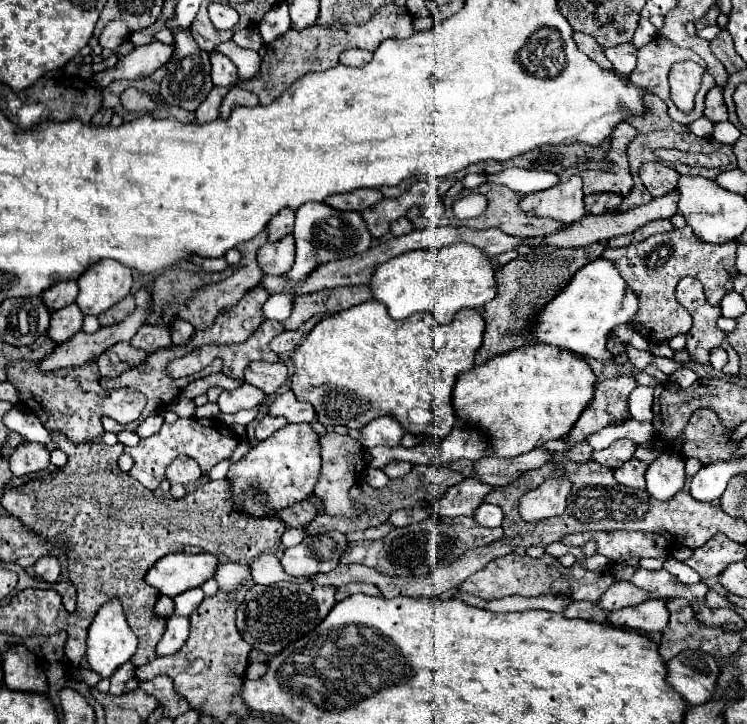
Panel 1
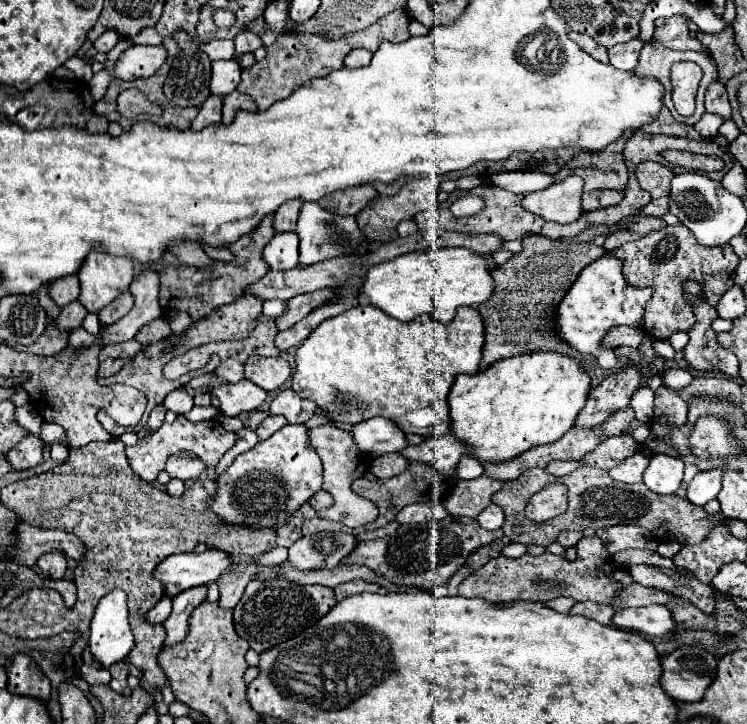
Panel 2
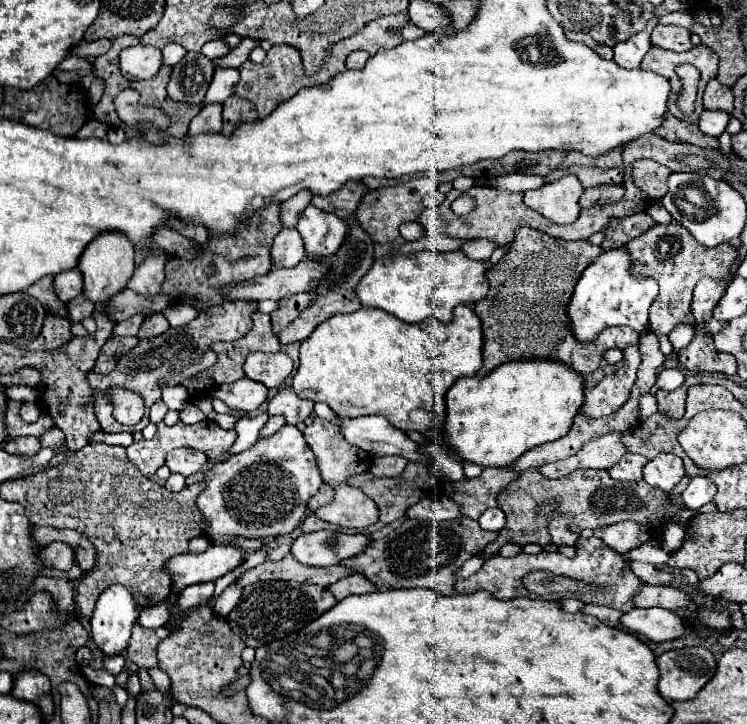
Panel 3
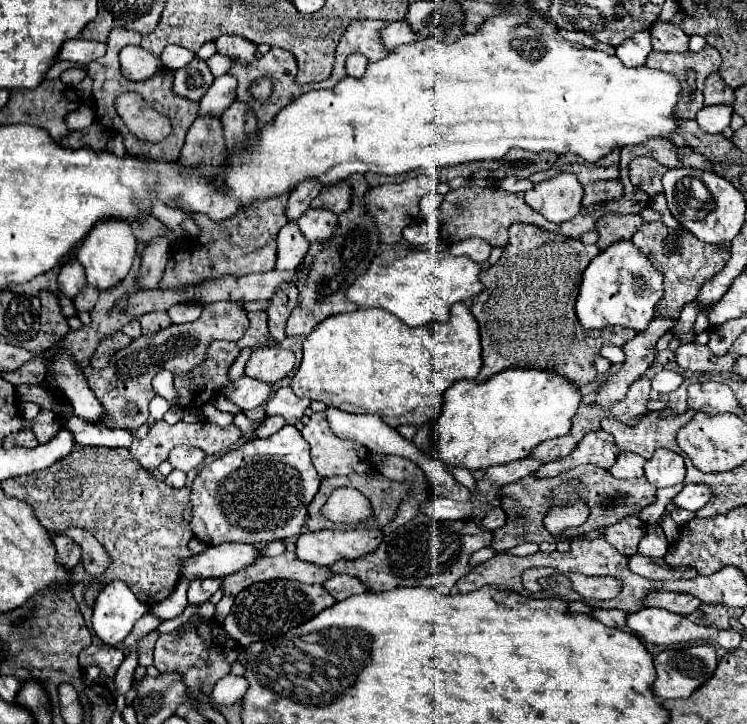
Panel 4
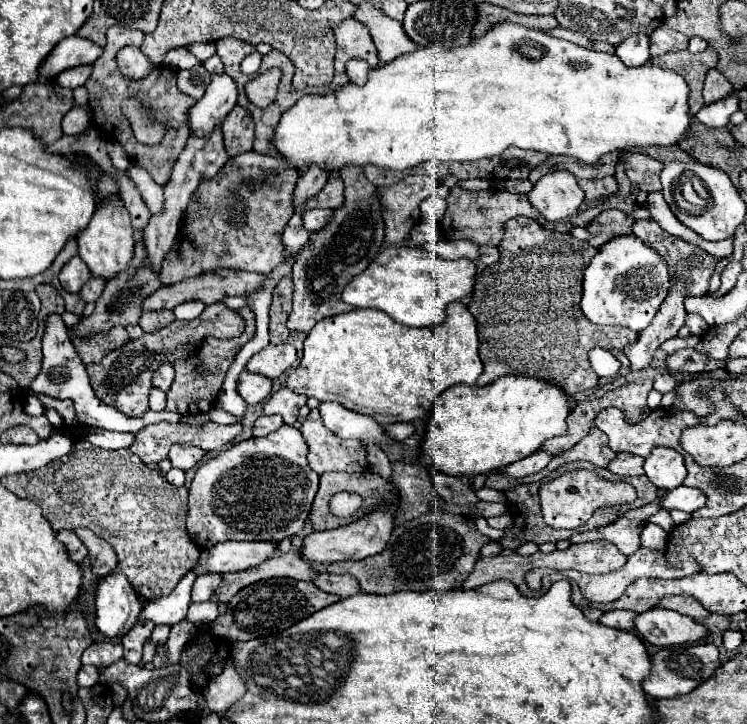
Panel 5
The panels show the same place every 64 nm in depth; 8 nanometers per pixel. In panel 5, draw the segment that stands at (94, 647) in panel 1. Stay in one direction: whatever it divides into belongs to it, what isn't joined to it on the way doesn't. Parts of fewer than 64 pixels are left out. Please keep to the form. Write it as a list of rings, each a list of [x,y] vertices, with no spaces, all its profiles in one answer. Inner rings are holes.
[[[108,574],[96,590],[96,628],[108,640],[124,636],[138,620],[144,604],[138,600],[128,578]]]

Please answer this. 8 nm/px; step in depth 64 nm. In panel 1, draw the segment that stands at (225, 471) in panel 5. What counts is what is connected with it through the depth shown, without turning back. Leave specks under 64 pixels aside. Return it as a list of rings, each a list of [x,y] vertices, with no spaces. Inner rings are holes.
[[[286,424],[274,436],[258,442],[228,470],[234,508],[250,516],[274,516],[274,512],[308,498],[320,476],[320,442],[310,424]]]

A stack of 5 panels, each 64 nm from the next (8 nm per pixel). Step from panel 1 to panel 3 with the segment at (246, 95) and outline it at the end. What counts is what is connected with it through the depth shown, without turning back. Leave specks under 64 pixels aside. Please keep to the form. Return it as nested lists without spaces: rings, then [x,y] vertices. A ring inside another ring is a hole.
[[[234,94],[234,96],[230,96],[230,98],[224,102],[222,118],[224,118],[224,130],[222,130],[222,132],[230,134],[238,122],[248,122],[248,120],[258,118],[258,112],[254,110],[254,104],[252,104],[250,100],[238,98],[238,96]]]

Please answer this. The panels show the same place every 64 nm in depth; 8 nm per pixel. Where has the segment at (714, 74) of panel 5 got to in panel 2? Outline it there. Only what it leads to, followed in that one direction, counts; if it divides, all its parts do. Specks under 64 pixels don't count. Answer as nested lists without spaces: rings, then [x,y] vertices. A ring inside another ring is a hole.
[[[712,82],[706,92],[706,112],[718,114],[724,120],[730,120],[730,102],[726,96],[726,88],[720,82]]]

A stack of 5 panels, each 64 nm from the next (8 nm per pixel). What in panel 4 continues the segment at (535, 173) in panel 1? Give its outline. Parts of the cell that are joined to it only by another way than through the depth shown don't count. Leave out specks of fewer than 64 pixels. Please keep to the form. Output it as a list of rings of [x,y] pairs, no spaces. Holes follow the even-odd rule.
[[[504,178],[504,180],[500,180],[500,188],[508,190],[508,192],[528,192],[530,188],[534,188],[534,182],[520,180],[520,178]]]

